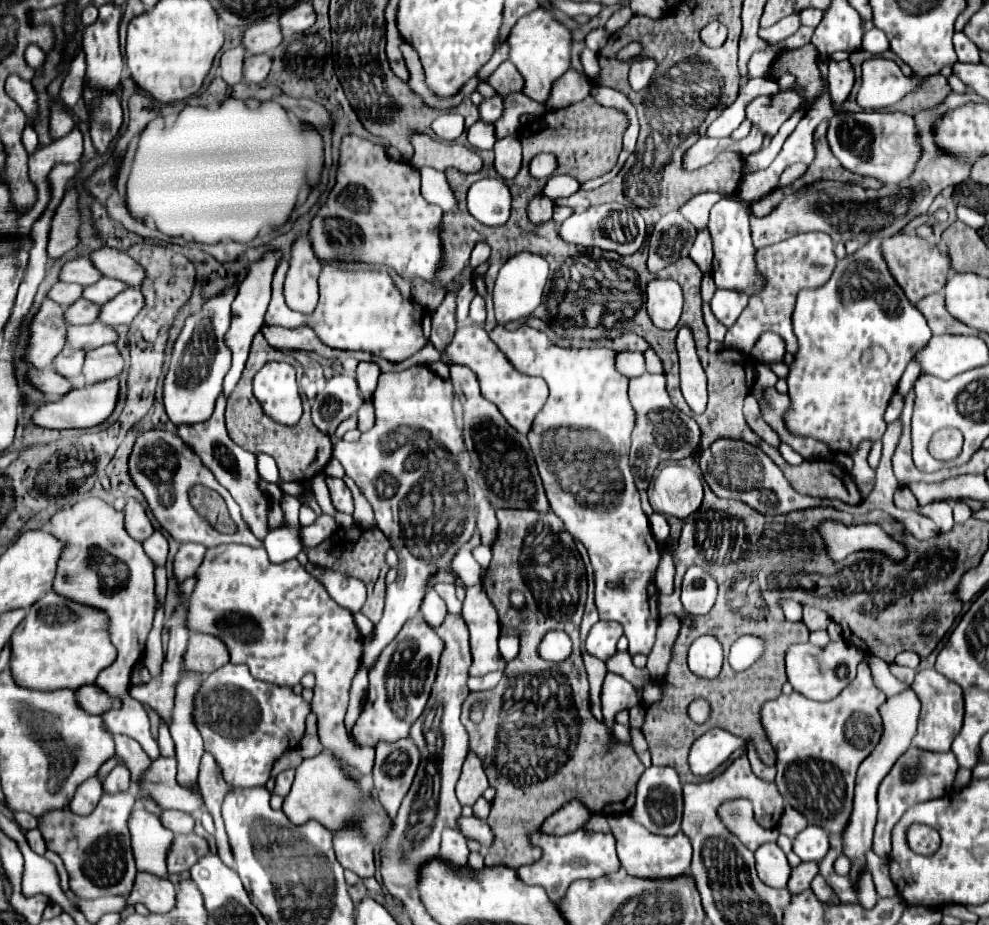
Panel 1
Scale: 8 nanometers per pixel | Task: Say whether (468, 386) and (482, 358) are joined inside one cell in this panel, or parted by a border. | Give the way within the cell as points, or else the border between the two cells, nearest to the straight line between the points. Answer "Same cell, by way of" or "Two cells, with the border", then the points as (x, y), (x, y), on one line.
Two cells, with the border (449, 365), (460, 364), (470, 368), (478, 378), (482, 395), (496, 405), (500, 413), (506, 418), (506, 421), (516, 431), (527, 434)

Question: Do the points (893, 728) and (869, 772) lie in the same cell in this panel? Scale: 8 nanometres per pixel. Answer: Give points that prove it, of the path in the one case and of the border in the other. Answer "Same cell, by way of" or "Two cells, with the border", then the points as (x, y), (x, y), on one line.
Same cell, by way of (887, 751)

